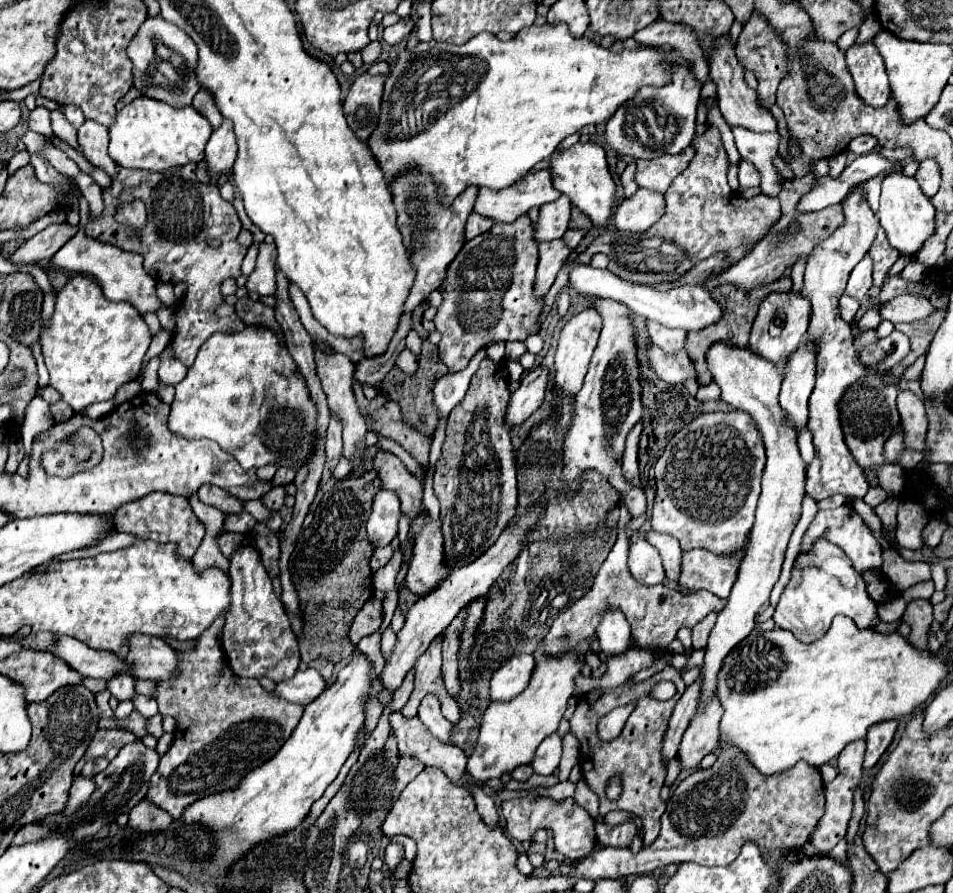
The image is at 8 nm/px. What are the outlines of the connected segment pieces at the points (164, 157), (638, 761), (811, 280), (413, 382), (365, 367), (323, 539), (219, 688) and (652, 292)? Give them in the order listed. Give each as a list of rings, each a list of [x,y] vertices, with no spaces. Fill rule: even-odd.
[[[137,97],[117,113],[115,123],[109,127],[109,155],[121,167],[147,171],[165,171],[177,165],[199,163],[203,161],[203,149],[211,131],[207,119],[203,119],[193,107],[173,109],[151,97]]]
[[[667,667],[667,669],[659,671],[657,675],[653,675],[651,679],[641,681],[641,683],[637,683],[633,687],[621,685],[621,687],[617,687],[613,691],[603,691],[603,689],[589,691],[579,701],[577,711],[571,717],[571,733],[581,743],[579,765],[581,765],[581,771],[583,771],[583,777],[585,777],[587,785],[599,795],[599,801],[601,801],[599,813],[601,813],[601,817],[605,817],[607,813],[613,810],[623,810],[641,817],[643,827],[645,827],[645,845],[651,845],[657,839],[657,835],[659,835],[659,817],[665,811],[665,801],[659,797],[659,791],[661,791],[661,787],[665,783],[665,775],[667,775],[663,755],[661,755],[661,747],[663,747],[663,737],[667,733],[669,717],[673,713],[675,703],[683,695],[683,691],[685,691],[685,683],[683,683],[681,675],[673,667]],[[663,679],[673,681],[675,687],[677,687],[675,697],[669,699],[669,701],[657,701],[657,699],[653,699],[649,695],[653,685],[657,685]],[[631,701],[635,701],[635,709],[629,715],[621,735],[607,741],[607,743],[601,741],[599,731],[597,731],[599,719],[603,715],[607,715],[609,711],[613,711],[615,707],[627,705]],[[615,773],[619,773],[623,777],[623,795],[619,797],[619,801],[609,801],[605,797],[605,783]]]
[[[849,193],[845,199],[845,223],[827,237],[811,255],[805,269],[805,289],[803,295],[807,295],[811,303],[811,317],[809,317],[809,329],[807,339],[815,341],[815,389],[809,397],[809,431],[813,433],[813,445],[815,445],[815,459],[807,469],[807,481],[805,489],[815,499],[827,499],[831,495],[853,495],[863,497],[869,489],[865,471],[855,463],[851,451],[847,449],[845,435],[843,435],[843,423],[841,423],[841,399],[849,385],[857,383],[865,373],[867,367],[857,359],[857,349],[853,345],[851,329],[845,321],[839,317],[839,299],[845,291],[849,273],[853,267],[865,257],[869,251],[877,231],[879,231],[879,219],[869,209],[867,201],[861,193]]]
[[[423,339],[423,349],[421,349],[417,365],[419,367],[417,367],[417,373],[413,377],[409,377],[399,367],[393,367],[387,373],[387,377],[381,381],[381,391],[387,393],[391,399],[395,399],[401,405],[405,423],[415,425],[425,435],[433,435],[433,431],[437,427],[437,415],[435,415],[435,407],[431,407],[431,387],[435,385],[435,379],[439,379],[447,373],[447,367],[439,359],[439,347],[433,345],[429,339]]]
[[[411,313],[409,315],[401,315],[397,331],[393,335],[393,339],[389,341],[389,347],[385,353],[375,355],[375,357],[365,357],[357,363],[357,371],[355,371],[355,379],[359,383],[369,383],[369,385],[379,385],[379,381],[383,379],[383,375],[395,365],[395,357],[397,353],[405,347],[405,335],[411,329]]]
[[[367,471],[359,477],[339,481],[331,489],[331,493],[327,491],[323,495],[321,503],[315,509],[315,517],[313,517],[311,525],[297,539],[295,551],[293,551],[291,561],[289,561],[289,571],[291,571],[291,581],[293,581],[297,595],[299,595],[301,613],[305,619],[331,619],[325,623],[303,625],[303,633],[299,635],[299,649],[301,649],[301,659],[307,663],[313,659],[327,659],[327,661],[339,663],[341,659],[345,659],[347,655],[351,655],[355,651],[355,647],[347,639],[347,633],[349,633],[349,627],[351,627],[357,611],[363,607],[363,603],[373,593],[371,569],[367,565],[371,551],[373,551],[373,545],[367,539],[365,523],[367,523],[367,517],[371,513],[371,499],[373,499],[377,489],[381,489],[381,485],[379,485],[375,471]]]
[[[217,619],[199,639],[195,651],[183,655],[183,671],[169,683],[159,683],[155,699],[159,713],[171,713],[177,721],[173,747],[161,757],[151,777],[147,799],[179,819],[183,811],[209,795],[233,791],[241,779],[271,759],[297,727],[303,707],[275,699],[257,679],[243,679],[223,667],[219,635],[225,619]]]
[[[571,251],[567,255],[567,259],[563,261],[563,267],[571,269],[569,271],[569,289],[573,289],[581,295],[619,301],[619,303],[627,305],[633,313],[641,315],[643,319],[657,321],[657,323],[661,323],[665,327],[671,327],[671,329],[697,331],[697,329],[703,329],[703,327],[709,327],[709,325],[717,323],[725,315],[723,307],[701,285],[683,285],[683,287],[659,291],[659,289],[643,285],[643,283],[621,279],[613,271],[595,269],[589,263],[579,263],[579,253],[577,251]]]

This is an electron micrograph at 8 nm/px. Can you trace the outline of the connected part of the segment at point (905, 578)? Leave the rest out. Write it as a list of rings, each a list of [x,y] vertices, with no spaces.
[[[887,549],[883,553],[881,571],[889,579],[889,583],[893,583],[891,587],[895,591],[899,591],[899,593],[903,593],[905,589],[909,589],[909,587],[913,587],[913,585],[917,585],[921,581],[931,579],[931,571],[929,571],[929,565],[925,561],[909,563],[901,555],[897,555],[893,549]]]

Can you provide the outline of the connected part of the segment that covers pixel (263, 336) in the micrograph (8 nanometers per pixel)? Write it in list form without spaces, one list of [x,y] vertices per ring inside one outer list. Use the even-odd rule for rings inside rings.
[[[245,327],[245,329],[239,331],[239,333],[215,333],[215,335],[211,335],[211,337],[201,345],[201,349],[199,349],[199,353],[197,353],[197,359],[195,359],[193,367],[187,371],[185,379],[175,385],[175,399],[173,399],[173,403],[171,403],[171,413],[169,413],[169,429],[171,429],[171,433],[183,435],[185,439],[203,439],[203,437],[207,437],[207,439],[217,441],[217,443],[223,447],[223,451],[231,453],[231,455],[239,461],[239,465],[241,465],[245,471],[251,469],[251,467],[263,467],[263,465],[273,463],[273,461],[277,461],[281,467],[293,467],[293,469],[297,469],[297,467],[307,459],[307,455],[309,455],[309,451],[311,451],[311,445],[313,445],[315,407],[313,407],[313,403],[311,403],[311,399],[309,399],[309,393],[307,393],[307,387],[305,387],[303,375],[299,373],[299,369],[297,369],[295,361],[291,359],[289,351],[285,349],[285,345],[279,345],[279,343],[281,343],[281,341],[275,337],[275,333],[273,333],[271,329],[265,329],[265,327]],[[273,387],[275,387],[275,391],[279,393],[279,401],[273,400]]]

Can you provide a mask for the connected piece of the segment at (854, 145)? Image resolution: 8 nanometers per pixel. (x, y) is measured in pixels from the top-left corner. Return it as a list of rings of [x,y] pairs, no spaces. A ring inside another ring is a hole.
[[[861,135],[861,137],[855,137],[851,143],[849,143],[849,151],[853,151],[855,155],[863,155],[863,153],[869,153],[877,147],[877,139],[871,137],[871,135]]]

